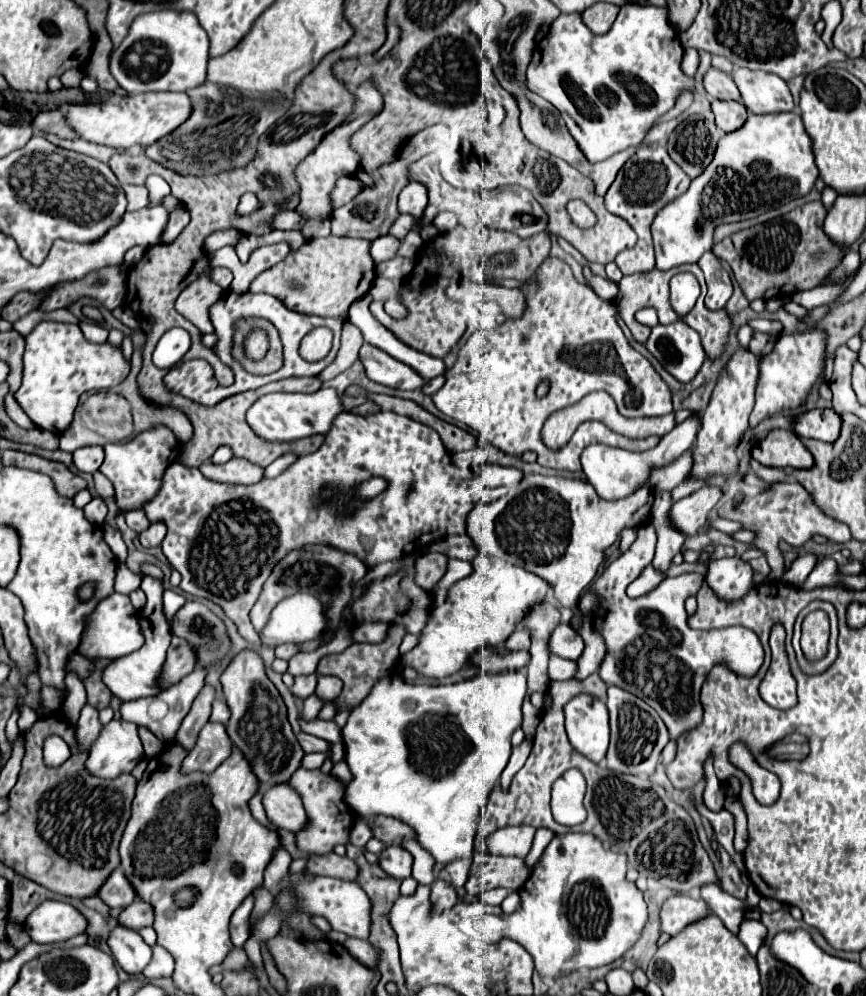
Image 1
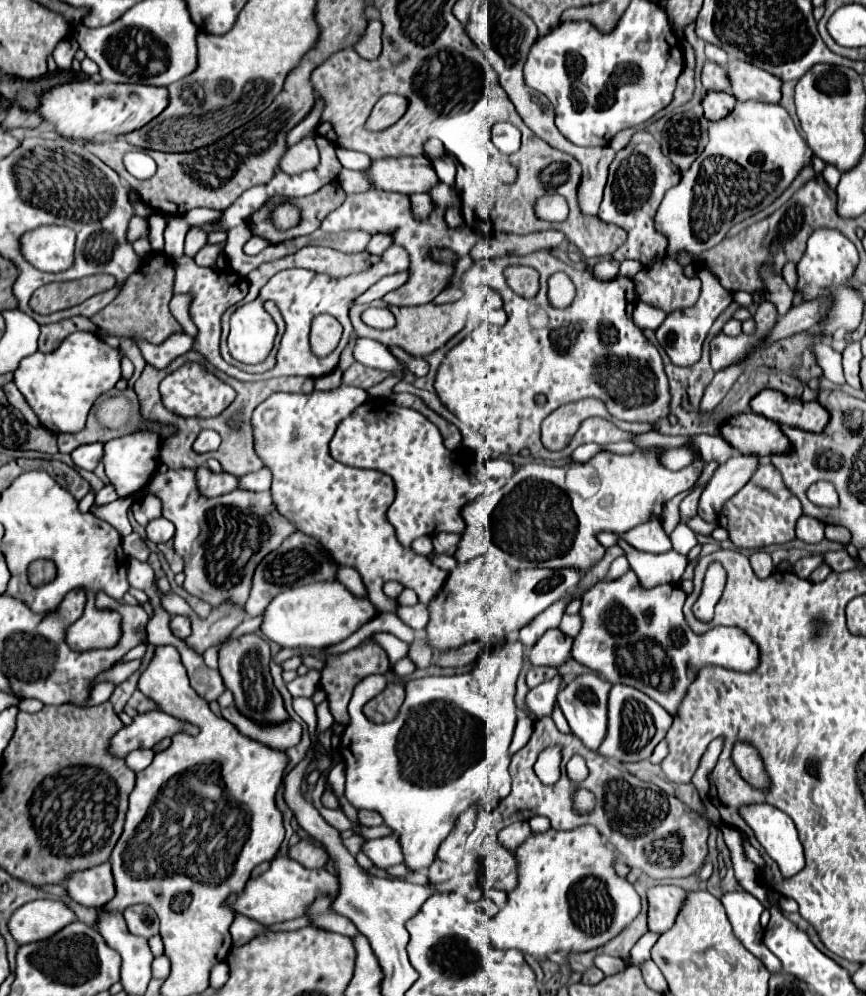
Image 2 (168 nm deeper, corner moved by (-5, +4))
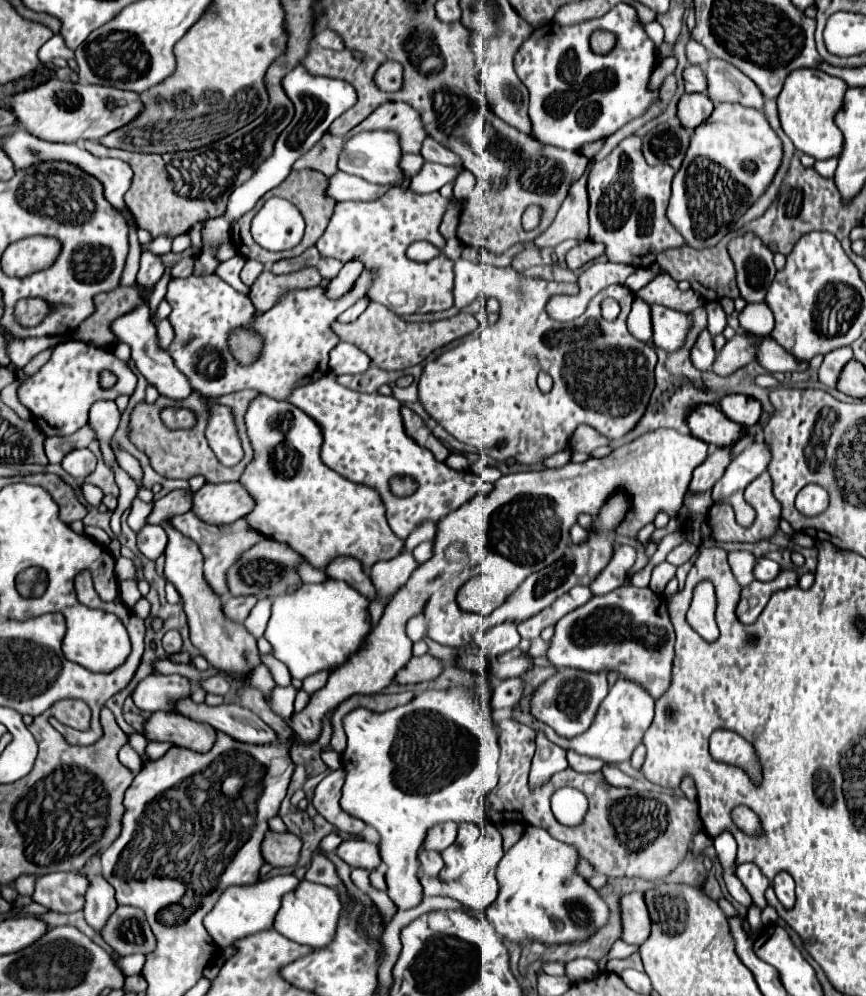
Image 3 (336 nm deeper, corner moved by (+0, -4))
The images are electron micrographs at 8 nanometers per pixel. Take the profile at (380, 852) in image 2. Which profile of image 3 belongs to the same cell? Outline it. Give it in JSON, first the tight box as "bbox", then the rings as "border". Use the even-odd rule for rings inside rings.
{"bbox":[336,838,382,870],"border":[[[362,838],[358,840],[346,840],[342,842],[342,846],[338,846],[336,854],[348,862],[352,868],[366,868],[366,870],[374,870],[382,864],[378,846],[372,842],[366,842]]]}

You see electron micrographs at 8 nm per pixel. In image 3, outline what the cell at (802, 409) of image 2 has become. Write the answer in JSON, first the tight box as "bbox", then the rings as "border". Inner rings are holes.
{"bbox":[722,394,762,426],"border":[[[728,394],[726,398],[722,398],[722,412],[742,426],[754,426],[760,422],[762,404],[750,396]]]}

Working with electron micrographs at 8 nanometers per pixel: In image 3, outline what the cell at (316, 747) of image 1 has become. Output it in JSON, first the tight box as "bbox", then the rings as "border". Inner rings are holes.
{"bbox":[178,698,278,744],"border":[[[190,698],[178,704],[178,712],[186,714],[196,722],[204,722],[214,726],[220,732],[226,732],[238,742],[244,744],[272,744],[278,740],[278,734],[252,710],[240,704],[220,704],[220,706],[206,706],[194,704]]]}

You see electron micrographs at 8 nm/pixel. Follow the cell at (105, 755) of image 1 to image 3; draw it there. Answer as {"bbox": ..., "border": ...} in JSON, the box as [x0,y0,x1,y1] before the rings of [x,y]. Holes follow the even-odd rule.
{"bbox":[144,712,216,752],"border":[[[154,712],[144,722],[144,736],[148,742],[168,742],[194,752],[206,752],[214,744],[216,730],[182,714]]]}

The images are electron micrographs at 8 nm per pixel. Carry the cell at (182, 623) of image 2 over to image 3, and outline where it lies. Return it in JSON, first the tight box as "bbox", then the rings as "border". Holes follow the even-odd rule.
{"bbox":[162,630,182,654],"border":[[[168,630],[162,638],[162,646],[166,650],[166,654],[174,654],[174,652],[180,652],[182,650],[182,638],[180,638],[180,632],[178,630]]]}

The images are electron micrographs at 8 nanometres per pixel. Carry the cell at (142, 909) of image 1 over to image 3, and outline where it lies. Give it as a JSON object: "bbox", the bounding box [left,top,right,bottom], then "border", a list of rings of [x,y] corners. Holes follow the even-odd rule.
{"bbox":[100,906,156,956],"border":[[[118,906],[116,912],[108,920],[106,930],[102,930],[100,936],[104,938],[104,942],[112,950],[118,950],[118,954],[122,954],[122,956],[138,954],[138,952],[150,954],[156,948],[156,938],[154,938],[154,932],[152,932],[152,928],[150,928],[144,912],[140,908],[134,908],[134,906]]]}

